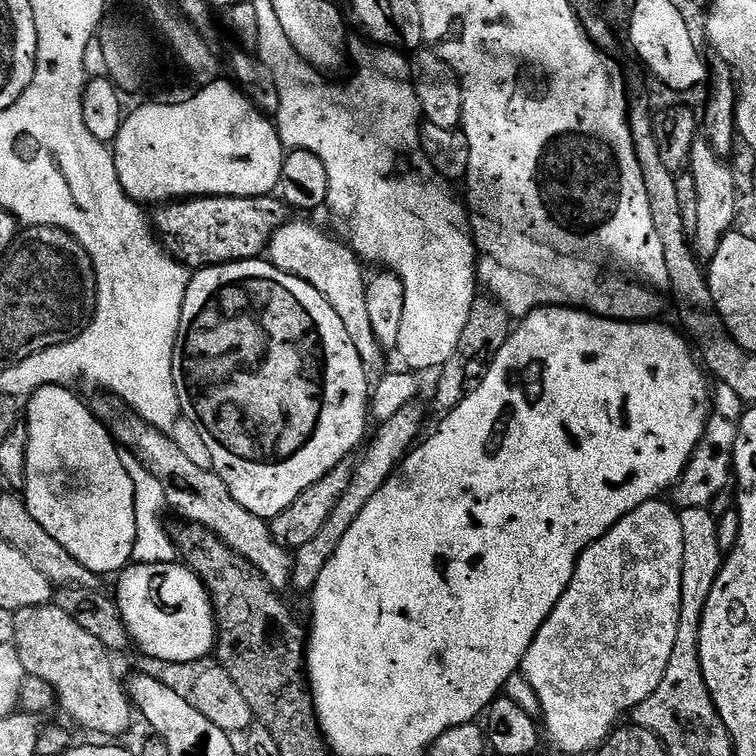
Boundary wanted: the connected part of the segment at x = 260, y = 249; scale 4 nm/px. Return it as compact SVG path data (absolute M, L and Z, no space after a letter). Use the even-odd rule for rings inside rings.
M272 194L194 196L165 203L155 212L155 235L164 245L165 252L189 270L257 259L267 249L272 235L290 220L289 205Z

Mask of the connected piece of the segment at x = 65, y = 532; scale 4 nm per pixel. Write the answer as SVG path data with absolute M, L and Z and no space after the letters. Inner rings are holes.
M46 386L27 397L28 453L22 495L38 526L42 526L42 530L46 530L54 542L70 550L70 554L78 558L86 570L97 574L119 574L129 567L136 541L134 482L128 473L126 460L120 457L121 449L108 427L74 393L72 388Z

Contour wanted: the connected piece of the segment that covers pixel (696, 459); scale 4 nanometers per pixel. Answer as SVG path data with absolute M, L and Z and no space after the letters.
M717 383L711 389L706 430L702 434L690 462L684 467L684 472L670 492L677 509L712 508L716 501L721 499L727 484L729 487L733 483L734 442L738 442L738 430L745 411L744 400L738 398L738 394L734 394L734 390L730 390L730 386Z

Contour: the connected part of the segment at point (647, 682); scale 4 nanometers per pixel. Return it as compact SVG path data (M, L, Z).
M654 499L638 506L582 553L566 594L562 594L550 618L538 630L526 654L522 676L528 679L540 703L547 743L549 740L560 752L580 754L599 749L621 723L620 716L627 717L658 690L658 682L662 682L662 674L670 666L682 606L684 539L679 511L671 503L660 503Z

